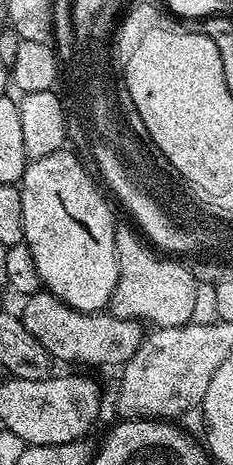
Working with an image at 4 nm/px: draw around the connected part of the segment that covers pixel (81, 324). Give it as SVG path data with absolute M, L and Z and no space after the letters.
M41 288L23 299L24 311L18 316L24 321L26 332L46 348L46 352L57 363L81 362L84 366L123 367L125 362L138 352L146 337L146 330L137 320L126 320L107 312L82 312L72 310L61 298Z

